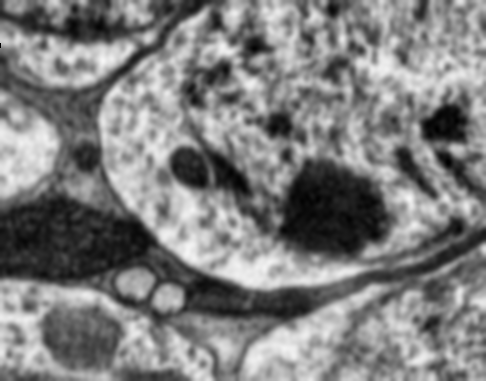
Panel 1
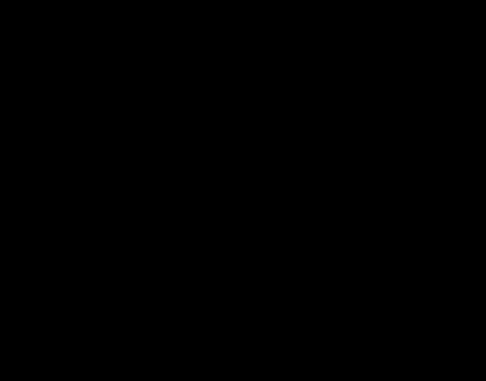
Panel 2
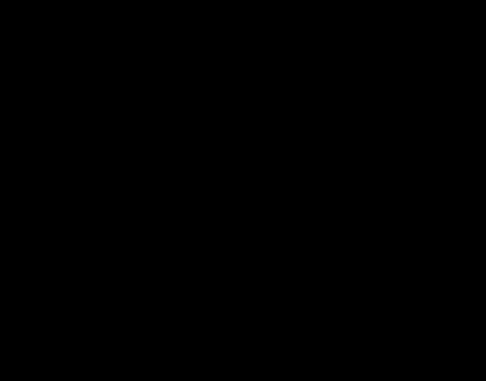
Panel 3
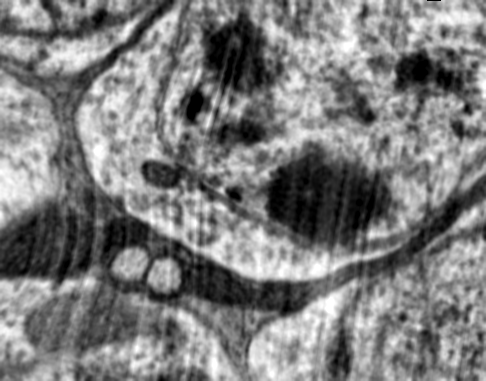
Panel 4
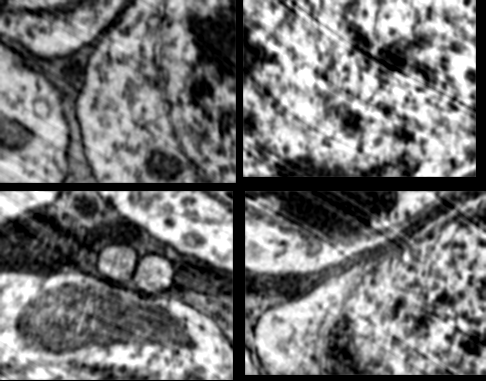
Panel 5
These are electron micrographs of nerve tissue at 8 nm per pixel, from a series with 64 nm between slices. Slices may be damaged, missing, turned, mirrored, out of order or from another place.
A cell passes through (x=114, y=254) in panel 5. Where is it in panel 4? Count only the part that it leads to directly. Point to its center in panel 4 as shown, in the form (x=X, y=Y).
(x=131, y=264)

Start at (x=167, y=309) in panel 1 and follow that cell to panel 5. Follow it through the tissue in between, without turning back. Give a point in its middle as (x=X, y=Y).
(x=154, y=274)

